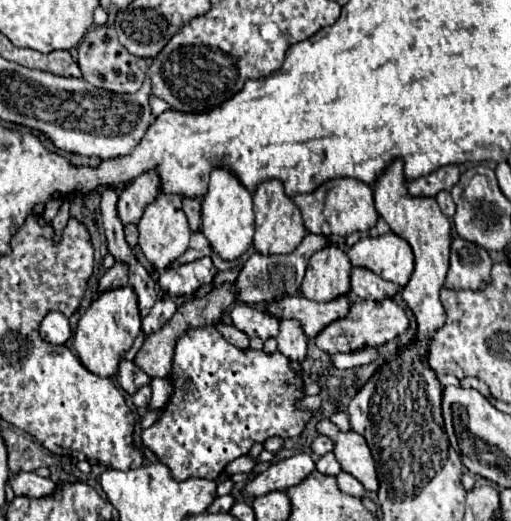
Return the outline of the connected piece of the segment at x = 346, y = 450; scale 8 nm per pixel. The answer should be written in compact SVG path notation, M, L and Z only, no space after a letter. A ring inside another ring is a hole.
M329 420L319 422L317 430L335 442L333 454L341 464L343 472L349 472L351 476L355 476L369 492L377 492L379 488L377 468L369 452L369 446L365 444L365 438L353 430L339 432Z

